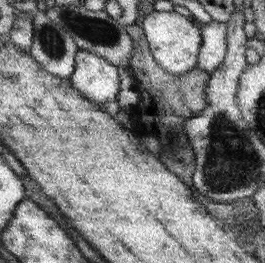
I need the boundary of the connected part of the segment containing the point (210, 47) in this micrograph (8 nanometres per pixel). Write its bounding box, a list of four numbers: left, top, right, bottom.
[197,19,228,74]

